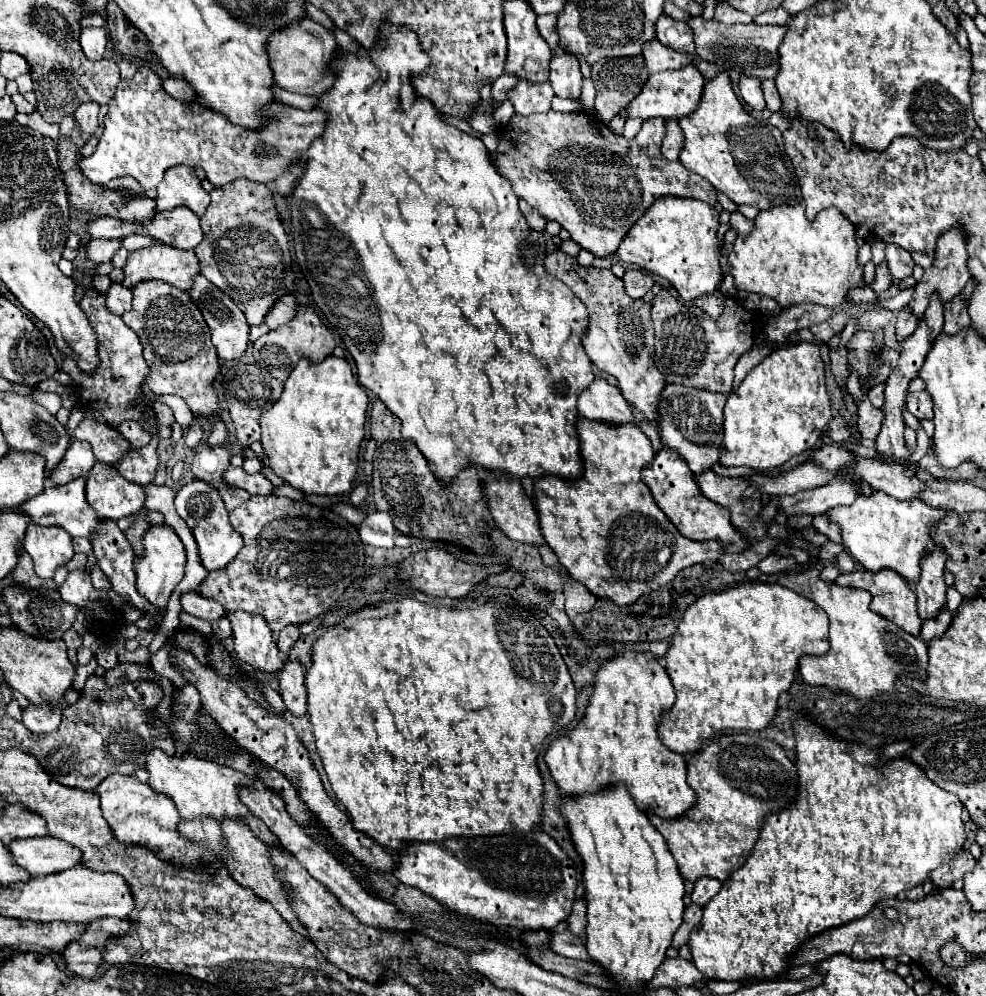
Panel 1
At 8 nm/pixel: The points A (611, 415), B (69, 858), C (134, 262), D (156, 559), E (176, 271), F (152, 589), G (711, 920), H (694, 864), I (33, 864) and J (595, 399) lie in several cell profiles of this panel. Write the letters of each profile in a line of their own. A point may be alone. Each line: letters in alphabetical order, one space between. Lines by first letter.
A J
B I
C E
D F
G
H

